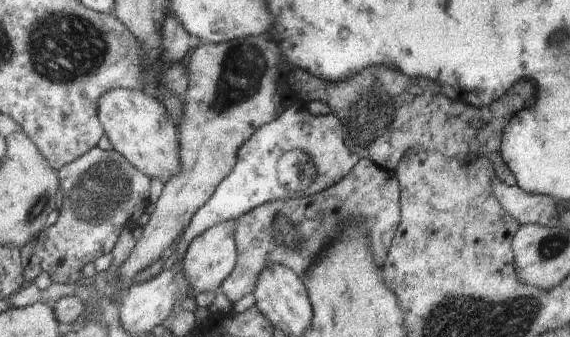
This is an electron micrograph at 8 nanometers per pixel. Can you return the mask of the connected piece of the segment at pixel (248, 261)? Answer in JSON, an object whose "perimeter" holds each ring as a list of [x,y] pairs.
{"perimeter":[[[361,158],[360,163],[356,165],[352,172],[349,173],[344,179],[340,180],[337,184],[332,185],[332,187],[326,188],[324,192],[316,193],[310,196],[298,196],[298,195],[286,195],[282,199],[276,199],[276,201],[270,201],[258,206],[256,209],[252,209],[248,213],[245,213],[244,216],[238,217],[237,220],[234,220],[234,237],[237,242],[237,265],[233,269],[232,275],[225,280],[225,283],[220,287],[220,291],[226,295],[226,297],[234,304],[236,301],[239,301],[244,295],[248,293],[253,293],[256,291],[257,280],[260,279],[260,275],[267,268],[272,267],[272,265],[284,265],[288,266],[290,269],[301,275],[306,271],[306,268],[309,268],[310,265],[314,263],[316,259],[320,259],[320,255],[325,251],[328,246],[333,243],[343,232],[350,232],[357,230],[363,235],[368,235],[368,245],[370,245],[370,251],[372,251],[374,263],[378,266],[382,266],[385,263],[386,253],[388,253],[388,247],[392,243],[392,239],[397,234],[397,228],[401,223],[401,186],[400,182],[397,180],[397,174],[394,171],[390,171],[380,166],[377,166],[370,158]]]}

